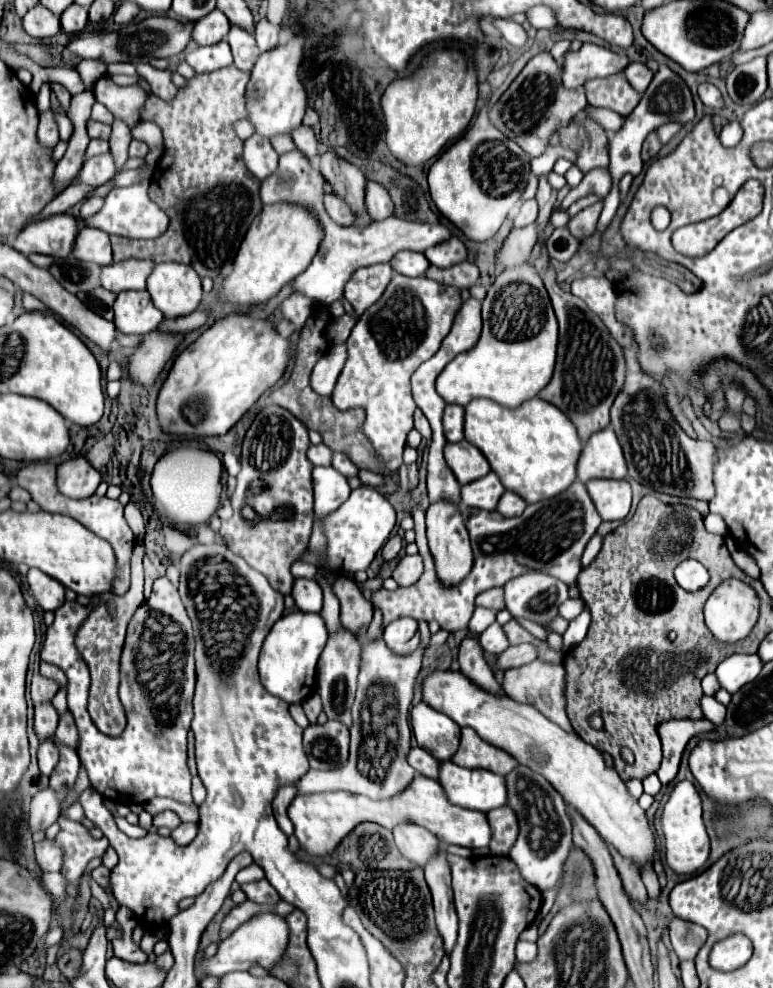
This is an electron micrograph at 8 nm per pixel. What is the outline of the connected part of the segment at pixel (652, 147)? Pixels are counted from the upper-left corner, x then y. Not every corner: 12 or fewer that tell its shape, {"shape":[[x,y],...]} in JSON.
{"shape":[[656,131],[646,137],[642,147],[644,161],[660,151],[662,143],[658,141]]}

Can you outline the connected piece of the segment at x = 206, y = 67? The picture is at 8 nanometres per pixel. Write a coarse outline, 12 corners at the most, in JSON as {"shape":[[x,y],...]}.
{"shape":[[228,41],[198,47],[186,59],[198,73],[232,65]]}

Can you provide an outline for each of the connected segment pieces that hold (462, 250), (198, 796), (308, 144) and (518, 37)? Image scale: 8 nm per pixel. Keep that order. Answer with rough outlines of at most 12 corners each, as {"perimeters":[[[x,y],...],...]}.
{"perimeters":[[[458,237],[430,247],[424,255],[436,267],[466,261]],[[200,777],[192,779],[192,799],[200,805],[206,799],[206,787]],[[302,125],[292,131],[296,147],[308,159],[318,155],[314,131]],[[492,19],[502,39],[514,47],[526,43],[522,25],[510,19]]]}

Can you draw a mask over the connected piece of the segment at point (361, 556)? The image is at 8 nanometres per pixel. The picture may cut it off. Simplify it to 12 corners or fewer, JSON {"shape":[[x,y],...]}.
{"shape":[[358,487],[324,519],[328,563],[368,569],[396,513],[374,487]]}

